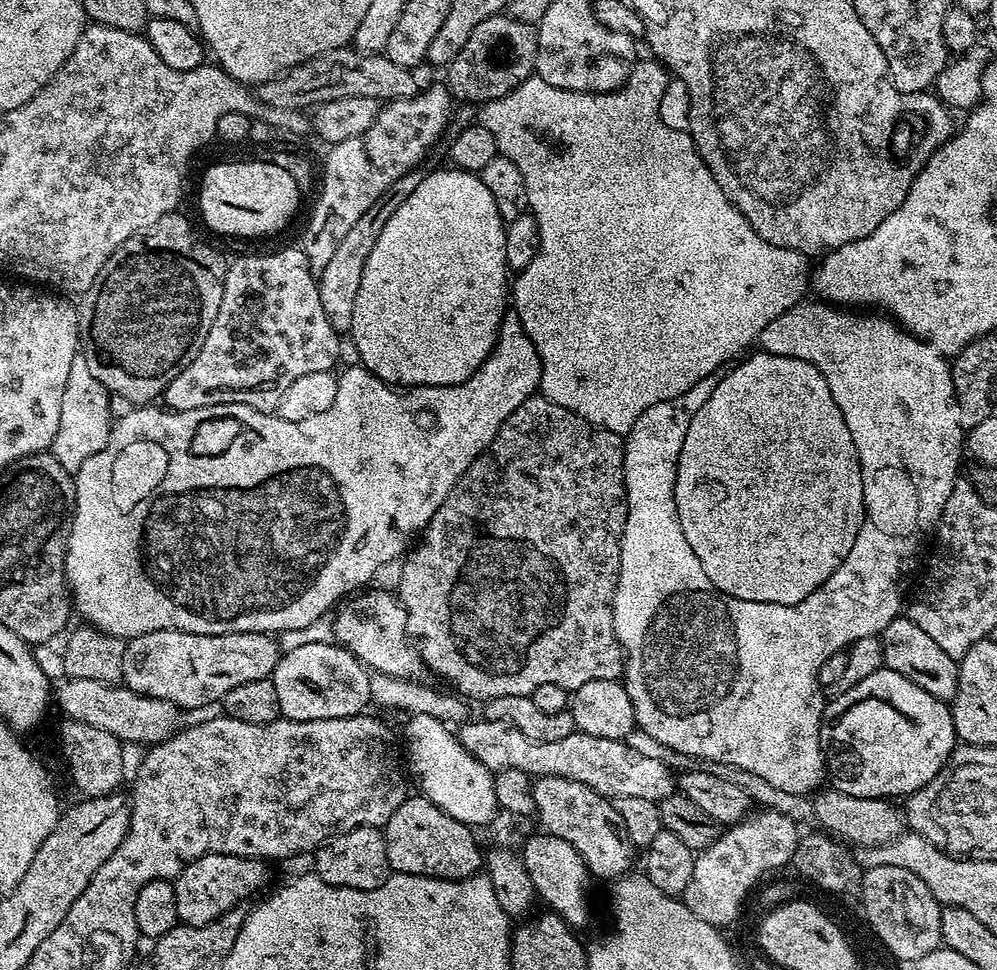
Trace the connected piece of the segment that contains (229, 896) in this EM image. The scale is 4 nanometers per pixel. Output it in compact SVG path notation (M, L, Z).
M208 852L202 858L187 864L175 877L176 901L180 923L202 926L214 922L231 908L239 908L251 896L259 897L272 880L269 861L254 856L223 856Z

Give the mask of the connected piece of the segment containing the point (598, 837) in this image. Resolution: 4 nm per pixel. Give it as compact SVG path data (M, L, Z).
M542 776L532 780L532 808L540 815L544 827L541 829L549 836L562 838L562 842L570 842L595 877L620 878L631 869L628 867L632 864L634 846L609 797L599 796L590 786L565 776Z

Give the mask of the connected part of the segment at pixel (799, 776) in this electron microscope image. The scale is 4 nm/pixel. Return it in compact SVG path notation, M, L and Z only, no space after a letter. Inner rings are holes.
M798 302L793 308L787 308L782 314L778 314L778 318L774 318L772 322L764 327L758 337L758 344L761 349L770 354L779 354L780 356L793 356L799 360L810 362L820 371L822 378L826 378L826 386L830 388L830 394L834 396L834 402L838 402L838 410L842 410L842 418L846 418L846 426L850 426L850 434L854 438L854 446L856 447L856 457L860 463L860 473L862 474L862 486L864 487L864 516L876 516L876 508L880 508L880 512L884 512L884 524L880 524L880 532L876 532L876 524L861 524L858 534L852 540L851 546L844 554L844 559L840 565L834 570L834 574L820 588L815 588L809 596L802 602L797 604L767 604L766 602L746 602L742 598L734 598L727 596L724 592L720 592L712 586L710 578L706 578L706 570L702 570L702 562L698 562L698 558L694 554L694 550L690 550L690 542L686 542L686 538L682 534L682 526L680 519L676 513L676 503L674 502L674 481L676 480L676 467L678 466L678 454L682 450L682 442L686 442L686 430L688 424L692 420L692 413L706 402L706 398L712 392L712 384L699 380L694 382L694 386L690 386L690 390L686 390L680 396L676 396L672 400L666 402L658 402L654 406L650 406L650 410L646 410L642 414L642 418L638 418L638 422L634 422L634 426L626 433L624 440L624 487L628 490L628 517L626 518L626 526L622 534L622 546L620 547L620 573L618 574L618 582L616 583L616 593L612 599L612 617L614 618L614 634L616 641L620 644L620 650L624 653L622 685L628 691L630 702L633 703L633 714L636 716L635 727L653 738L658 742L662 742L666 747L672 747L675 751L681 752L684 755L691 756L696 762L708 760L712 764L724 764L729 768L740 767L742 770L750 771L753 774L758 774L761 778L766 778L771 785L778 787L779 790L789 791L790 794L808 794L813 790L821 787L820 779L823 781L826 776L826 765L824 762L824 753L820 747L820 738L822 735L822 699L820 700L819 692L822 692L822 685L818 679L822 669L827 665L828 661L833 659L837 654L843 653L849 646L857 644L862 638L867 636L879 637L886 626L890 626L890 622L901 615L902 609L896 605L896 556L900 556L900 552L904 552L904 548L912 548L912 544L916 544L916 540L912 540L912 532L916 532L916 536L920 536L920 528L935 529L936 523L940 520L942 510L946 506L946 498L950 498L950 490L956 484L960 468L960 452L962 456L962 429L958 426L958 418L956 417L956 403L952 397L952 373L950 364L941 353L937 352L931 344L925 344L919 340L917 336L913 336L911 332L901 328L891 319L880 316L851 316L851 311L845 310L840 306L833 306L827 302L815 302L816 304L804 304ZM872 556L884 556L884 568L880 568L880 564L872 564Z

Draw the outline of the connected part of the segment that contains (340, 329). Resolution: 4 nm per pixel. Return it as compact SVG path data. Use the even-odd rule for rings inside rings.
M413 170L398 178L398 182L394 182L394 186L390 186L390 190L386 190L386 194L382 194L382 198L378 198L378 202L374 202L374 206L370 206L370 210L366 210L366 214L362 214L354 226L350 226L350 230L346 230L346 238L338 242L338 250L334 250L330 262L326 262L326 266L318 273L318 298L322 298L322 311L336 333L351 333L354 306L358 298L358 286L362 284L362 270L366 270L366 258L370 258L370 250L374 250L374 242L378 242L378 234L382 234L382 226L386 226L390 214L394 214L396 207L406 202L414 190L418 190L418 182L424 178L425 173L420 170Z

